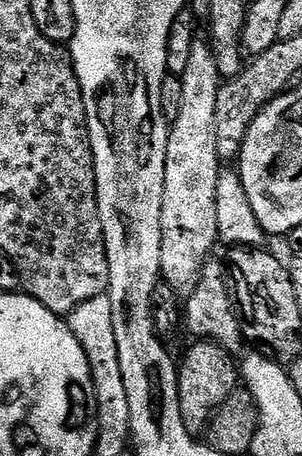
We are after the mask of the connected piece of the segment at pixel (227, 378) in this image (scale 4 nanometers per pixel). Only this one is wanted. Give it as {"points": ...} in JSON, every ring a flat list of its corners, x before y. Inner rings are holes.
{"points":[[197,340,184,353,183,361,178,367,178,399,182,411,182,423,186,431,200,435,207,430,213,415,226,403,226,399,238,387,237,358,211,341]]}

